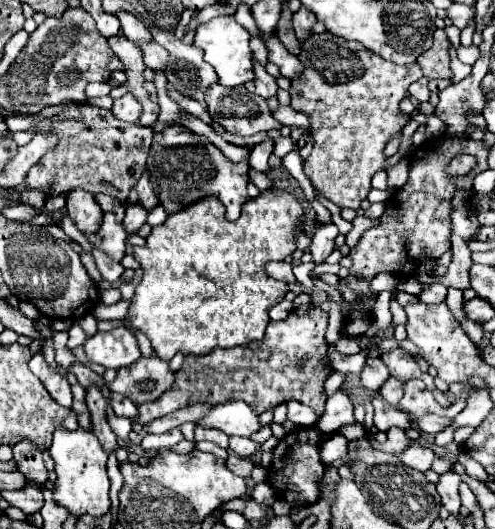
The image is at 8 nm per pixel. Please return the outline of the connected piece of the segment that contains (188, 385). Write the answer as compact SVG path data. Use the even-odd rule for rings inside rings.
M300 305L292 309L292 313L284 321L270 321L266 327L266 335L260 341L252 341L244 347L232 349L214 349L208 355L188 355L176 371L176 381L168 393L164 393L158 401L146 403L138 407L134 421L146 425L148 421L168 415L174 409L194 405L194 403L208 403L218 405L224 401L244 401L256 413L264 413L274 409L276 405L298 399L314 409L320 417L324 413L324 381L334 373L326 341L326 327L328 327L328 313L314 305ZM298 361L304 361L306 367L300 369Z

